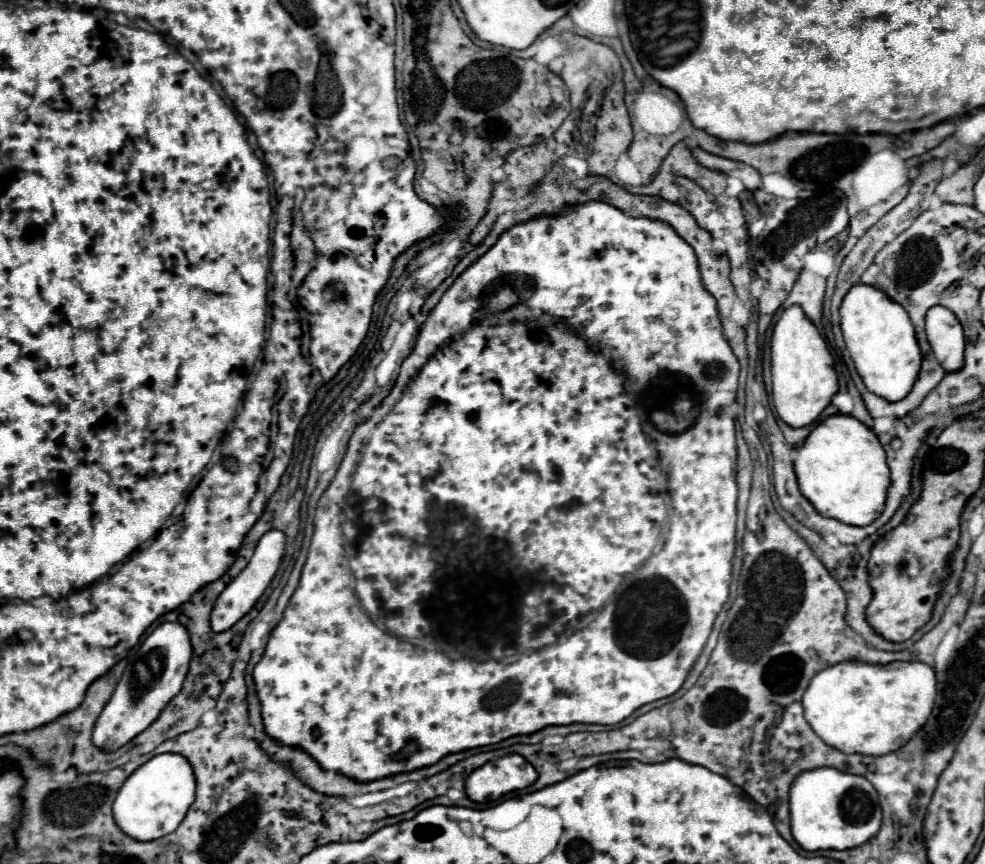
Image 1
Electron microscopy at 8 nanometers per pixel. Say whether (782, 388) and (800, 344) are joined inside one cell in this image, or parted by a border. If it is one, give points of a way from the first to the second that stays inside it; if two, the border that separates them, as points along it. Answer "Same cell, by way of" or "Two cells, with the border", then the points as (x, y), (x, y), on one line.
Same cell, by way of (797, 384)

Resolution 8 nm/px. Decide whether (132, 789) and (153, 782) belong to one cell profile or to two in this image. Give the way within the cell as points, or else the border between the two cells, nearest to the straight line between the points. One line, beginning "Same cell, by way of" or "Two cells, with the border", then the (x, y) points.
Same cell, by way of (142, 782)

